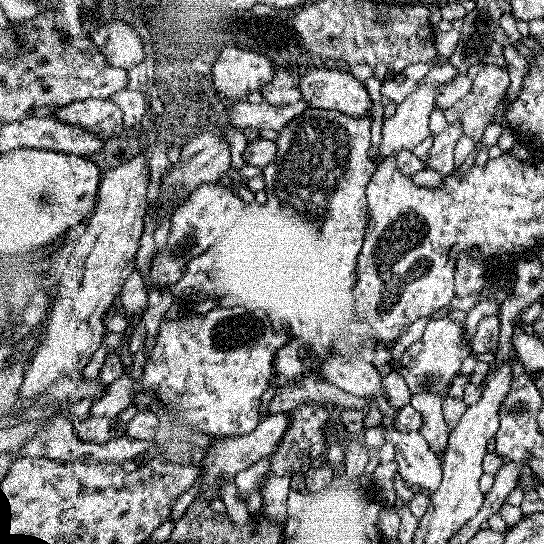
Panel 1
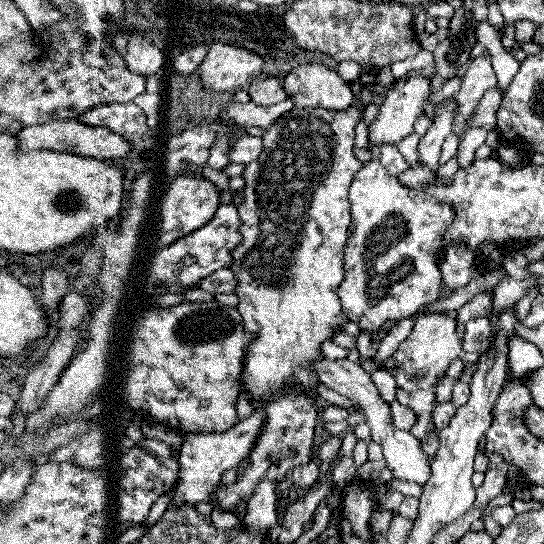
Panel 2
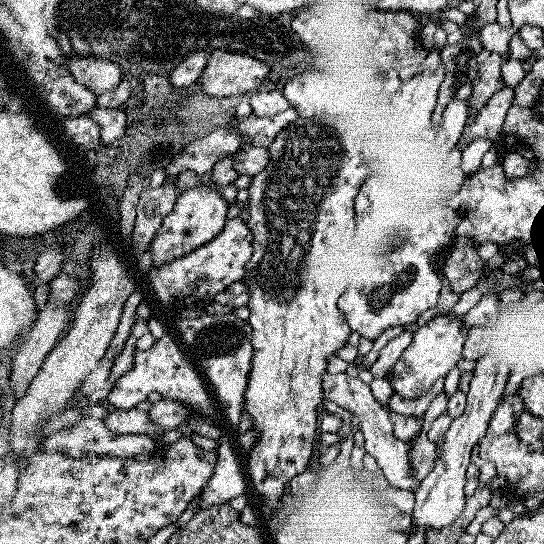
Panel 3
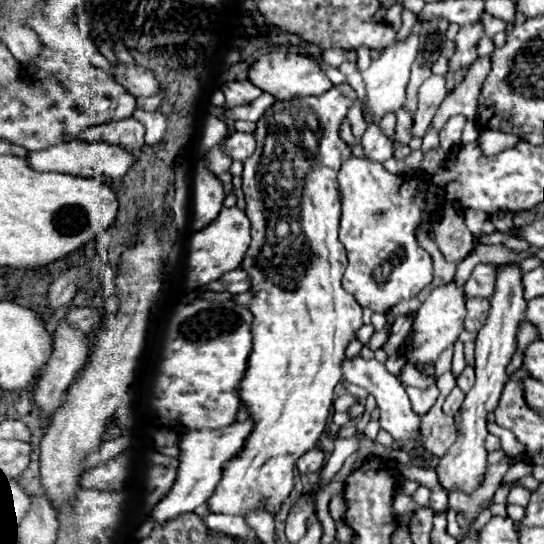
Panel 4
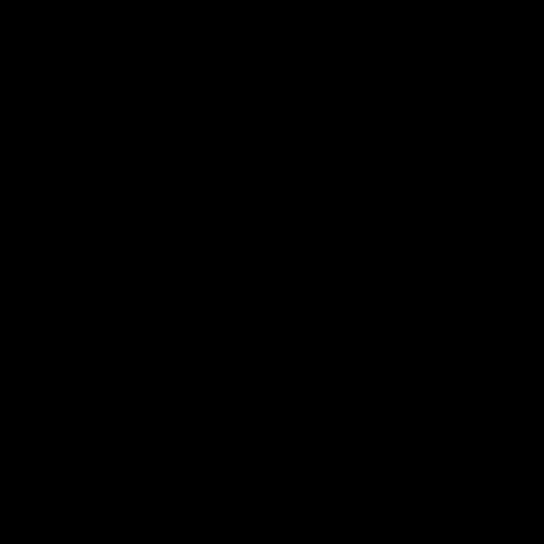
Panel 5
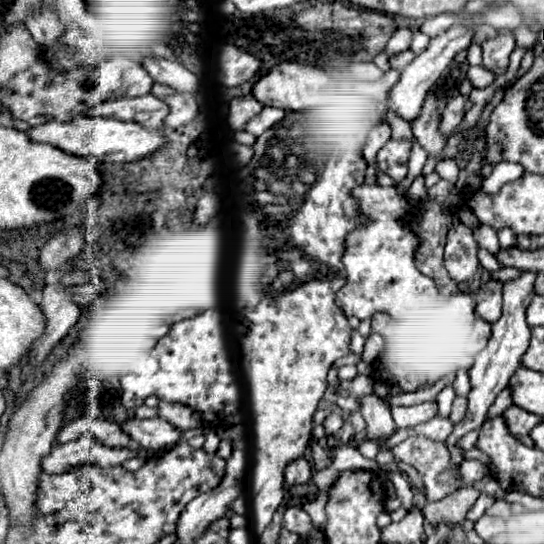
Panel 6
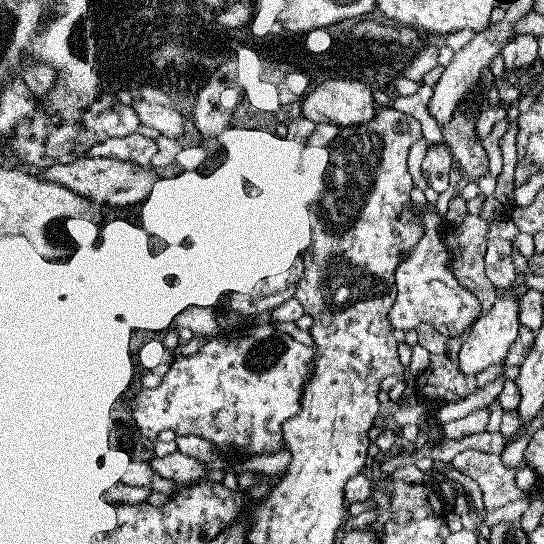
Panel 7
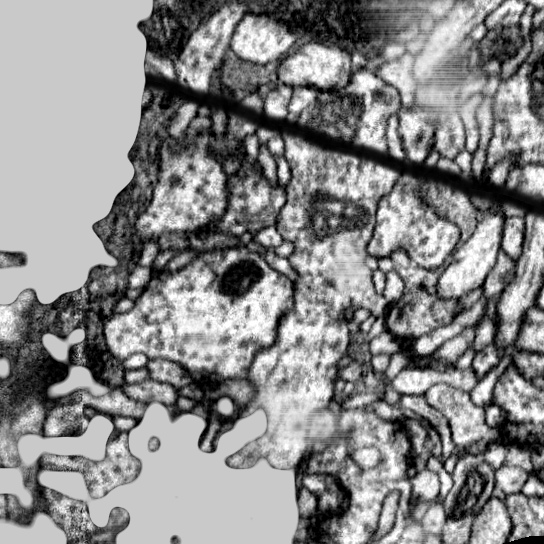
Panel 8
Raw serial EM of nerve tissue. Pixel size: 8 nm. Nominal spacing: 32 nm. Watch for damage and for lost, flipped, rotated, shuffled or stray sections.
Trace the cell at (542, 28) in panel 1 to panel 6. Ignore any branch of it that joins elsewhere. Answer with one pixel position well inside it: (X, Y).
(526, 38)

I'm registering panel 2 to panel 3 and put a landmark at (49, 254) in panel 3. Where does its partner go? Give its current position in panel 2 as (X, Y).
(56, 268)

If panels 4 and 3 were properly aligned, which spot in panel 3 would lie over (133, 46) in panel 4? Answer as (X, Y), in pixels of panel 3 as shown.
(98, 44)

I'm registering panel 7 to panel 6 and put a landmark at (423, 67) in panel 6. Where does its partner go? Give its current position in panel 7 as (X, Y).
(452, 80)

